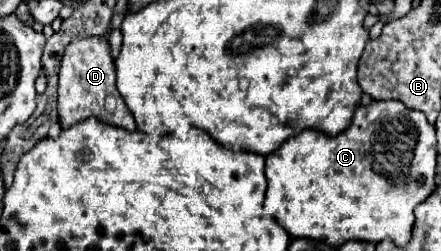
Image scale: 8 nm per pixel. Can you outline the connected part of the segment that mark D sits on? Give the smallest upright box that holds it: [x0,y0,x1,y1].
[58,36,134,130]

